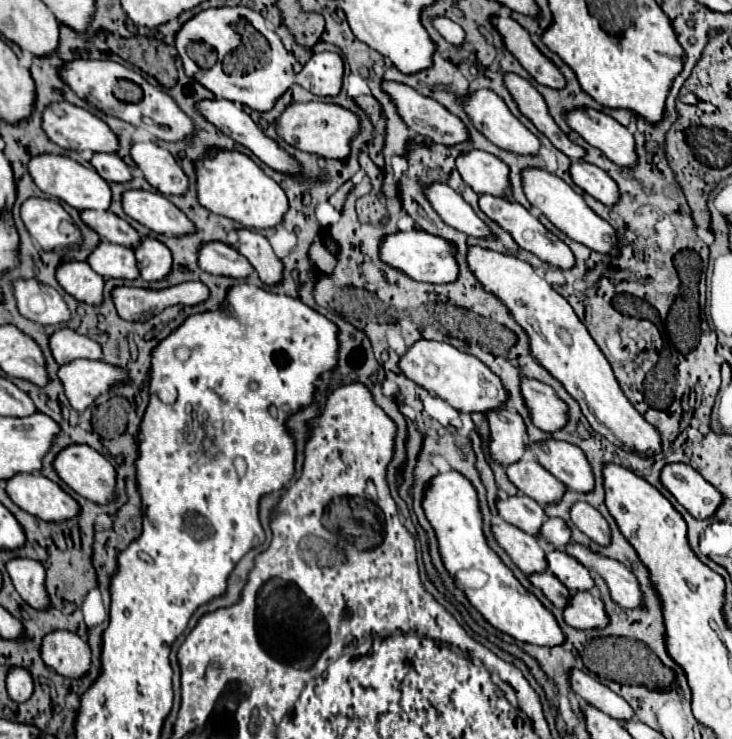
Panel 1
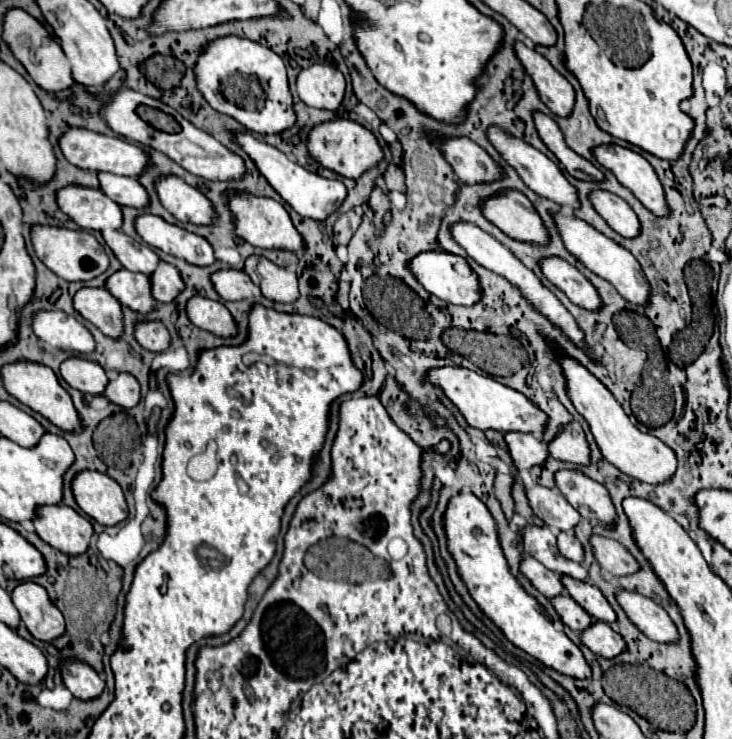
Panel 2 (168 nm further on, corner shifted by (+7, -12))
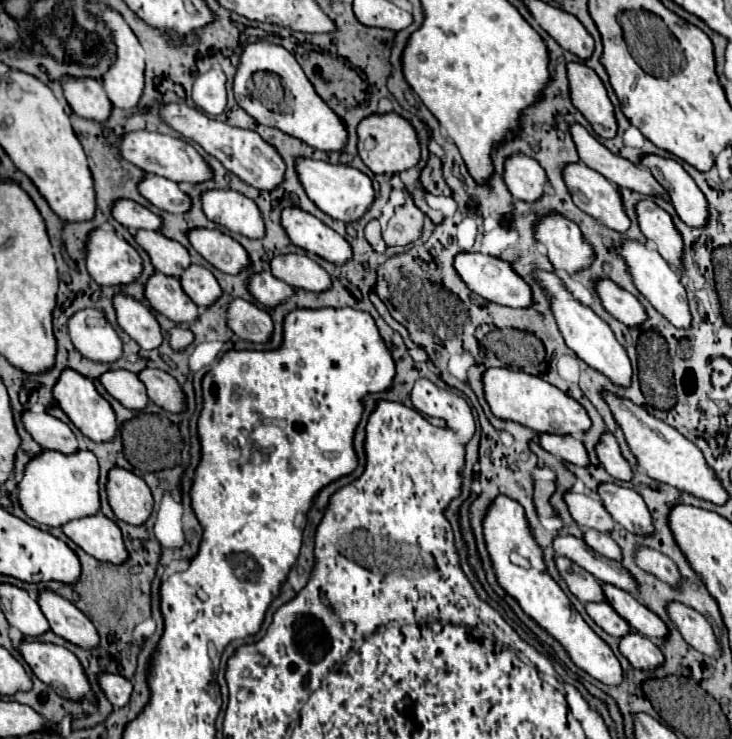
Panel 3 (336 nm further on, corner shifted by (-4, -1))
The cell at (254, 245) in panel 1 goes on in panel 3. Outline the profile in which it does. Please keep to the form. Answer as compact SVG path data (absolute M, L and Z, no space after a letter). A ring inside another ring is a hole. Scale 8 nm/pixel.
M277 255L269 263L271 273L289 287L305 291L325 291L331 287L331 277L307 255Z

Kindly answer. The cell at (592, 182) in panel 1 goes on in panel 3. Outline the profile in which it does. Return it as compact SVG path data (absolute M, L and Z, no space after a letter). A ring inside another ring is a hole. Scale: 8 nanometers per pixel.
M643 199L635 205L637 223L641 233L657 245L659 255L673 267L681 269L681 253L683 253L683 241L679 233L675 233L673 221L669 213L665 213L659 205L655 205L651 199Z

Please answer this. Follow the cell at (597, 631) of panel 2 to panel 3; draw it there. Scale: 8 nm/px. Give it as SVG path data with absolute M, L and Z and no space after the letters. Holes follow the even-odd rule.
M629 631L619 639L619 651L637 669L655 669L663 663L659 647L639 631Z

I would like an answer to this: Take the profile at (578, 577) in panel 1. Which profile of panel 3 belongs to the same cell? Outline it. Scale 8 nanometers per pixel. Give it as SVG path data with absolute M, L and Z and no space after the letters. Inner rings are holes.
M601 583L601 589L605 595L605 601L641 635L665 637L669 633L665 623L655 613L651 613L645 605L641 605L631 593L609 583Z

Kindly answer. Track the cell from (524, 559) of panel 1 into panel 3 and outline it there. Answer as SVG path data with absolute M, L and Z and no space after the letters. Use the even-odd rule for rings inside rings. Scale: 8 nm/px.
M555 557L555 565L559 575L565 579L569 591L581 601L581 603L589 603L589 601L605 601L603 591L601 591L601 583L587 573L585 569L581 569L579 565L575 565L573 561L569 561L567 557Z

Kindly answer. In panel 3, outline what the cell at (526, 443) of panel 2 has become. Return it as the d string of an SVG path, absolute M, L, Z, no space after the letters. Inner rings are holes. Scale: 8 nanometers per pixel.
M543 433L543 435L537 435L539 437L539 445L549 451L551 455L567 461L567 463L573 463L573 465L581 465L585 467L589 461L587 461L587 451L583 447L583 443L573 437L573 435L553 435L553 433Z

